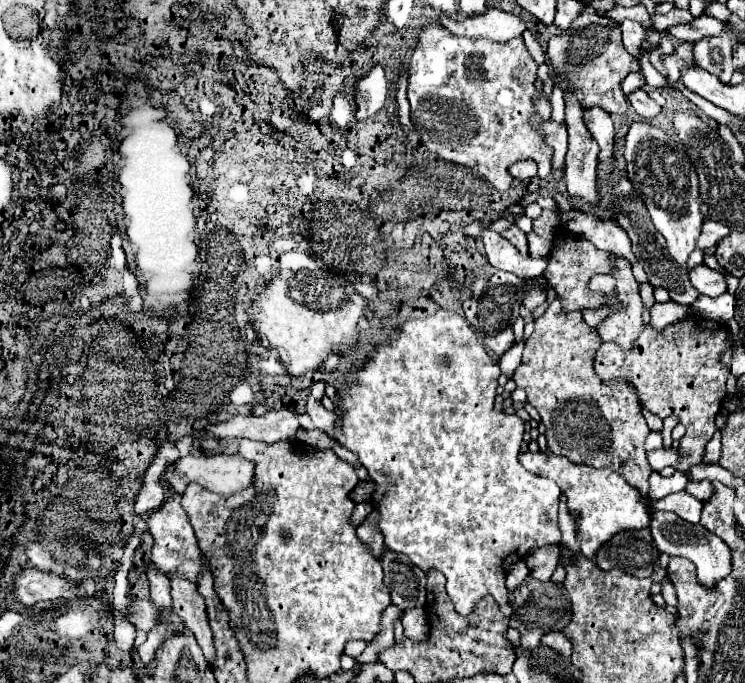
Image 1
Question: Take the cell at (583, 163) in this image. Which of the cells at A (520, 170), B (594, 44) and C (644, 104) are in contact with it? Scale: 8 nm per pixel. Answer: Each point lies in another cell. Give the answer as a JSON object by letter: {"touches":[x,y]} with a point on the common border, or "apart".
{"A":"apart","B":{"touches":[578,98]},"C":"apart"}

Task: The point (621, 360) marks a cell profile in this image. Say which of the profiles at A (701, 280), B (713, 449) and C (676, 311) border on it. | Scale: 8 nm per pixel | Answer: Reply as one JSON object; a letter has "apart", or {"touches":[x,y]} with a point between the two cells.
{"A":"apart","B":{"touches":[706,444]},"C":{"touches":[669,324]}}

